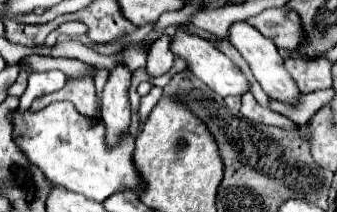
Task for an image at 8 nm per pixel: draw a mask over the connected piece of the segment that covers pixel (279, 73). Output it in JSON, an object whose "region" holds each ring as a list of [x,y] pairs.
{"region":[[[235,21],[229,27],[229,43],[241,53],[241,57],[249,63],[255,79],[259,81],[259,85],[263,87],[263,91],[271,97],[271,99],[279,99],[279,101],[287,101],[293,103],[299,95],[299,89],[295,87],[295,81],[291,79],[291,75],[287,75],[287,71],[283,69],[283,59],[277,53],[275,43],[271,43],[271,39],[267,39],[265,35],[261,35],[255,27],[251,27],[245,21]]]}

